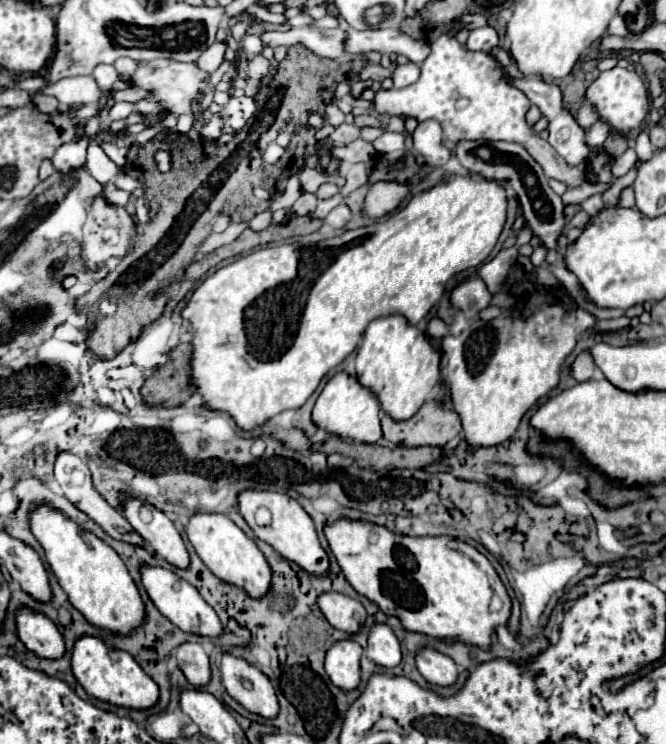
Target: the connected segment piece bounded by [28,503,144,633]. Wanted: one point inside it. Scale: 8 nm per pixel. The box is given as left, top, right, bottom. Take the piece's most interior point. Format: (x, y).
(92, 574)

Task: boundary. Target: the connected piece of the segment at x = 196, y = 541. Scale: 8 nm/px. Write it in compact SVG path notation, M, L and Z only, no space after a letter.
M194 513L186 523L186 535L196 549L202 563L222 581L242 587L250 597L264 597L270 587L270 567L256 547L256 543L244 535L244 531L222 513Z

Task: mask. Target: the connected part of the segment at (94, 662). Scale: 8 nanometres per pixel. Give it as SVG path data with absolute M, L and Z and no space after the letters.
M82 635L82 639L74 643L72 673L78 679L78 683L84 687L84 691L100 701L108 701L130 709L148 709L158 701L158 685L136 663L136 659L128 651L110 647L104 643L104 639L92 635Z

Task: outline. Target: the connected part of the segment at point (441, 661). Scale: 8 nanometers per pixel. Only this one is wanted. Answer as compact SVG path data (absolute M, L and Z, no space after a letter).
M428 647L418 649L416 667L422 673L422 677L434 685L452 685L458 677L456 663L448 655Z

